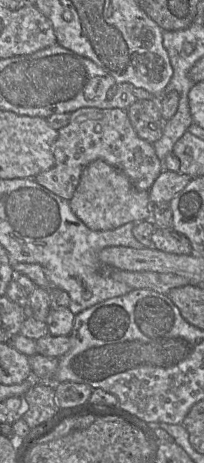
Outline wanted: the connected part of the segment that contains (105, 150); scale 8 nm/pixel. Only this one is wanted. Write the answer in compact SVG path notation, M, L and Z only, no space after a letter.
M83 107L72 112L68 125L58 130L53 154L54 166L39 173L34 179L67 201L73 197L83 169L98 159L120 170L138 190L142 191L149 191L163 171L163 163L157 157L153 144L138 136L127 111L120 108Z

